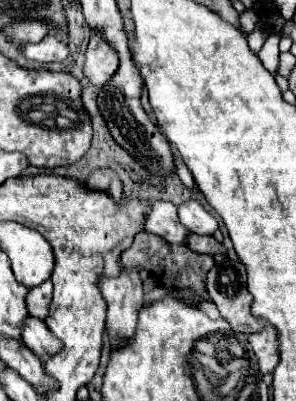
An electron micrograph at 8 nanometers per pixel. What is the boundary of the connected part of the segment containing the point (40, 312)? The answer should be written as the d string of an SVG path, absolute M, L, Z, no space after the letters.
M51 280L35 286L29 290L27 294L27 308L29 308L29 314L33 318L39 318L39 320L45 320L49 316L49 304L51 304L51 296L53 296L53 284Z

